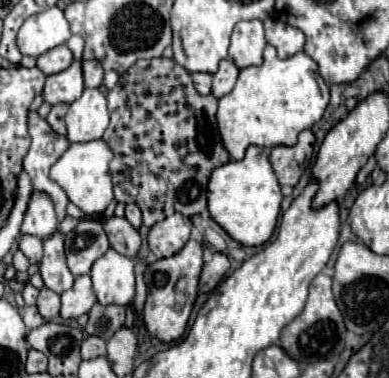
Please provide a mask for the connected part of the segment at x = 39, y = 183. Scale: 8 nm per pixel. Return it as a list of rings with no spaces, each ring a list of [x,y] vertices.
[[[29,112],[29,136],[31,136],[31,146],[23,160],[23,168],[31,176],[33,188],[43,190],[51,196],[57,220],[61,222],[67,216],[69,198],[65,190],[49,178],[49,168],[59,160],[59,156],[69,148],[71,142],[65,136],[55,134],[49,122],[41,118],[37,112]]]

